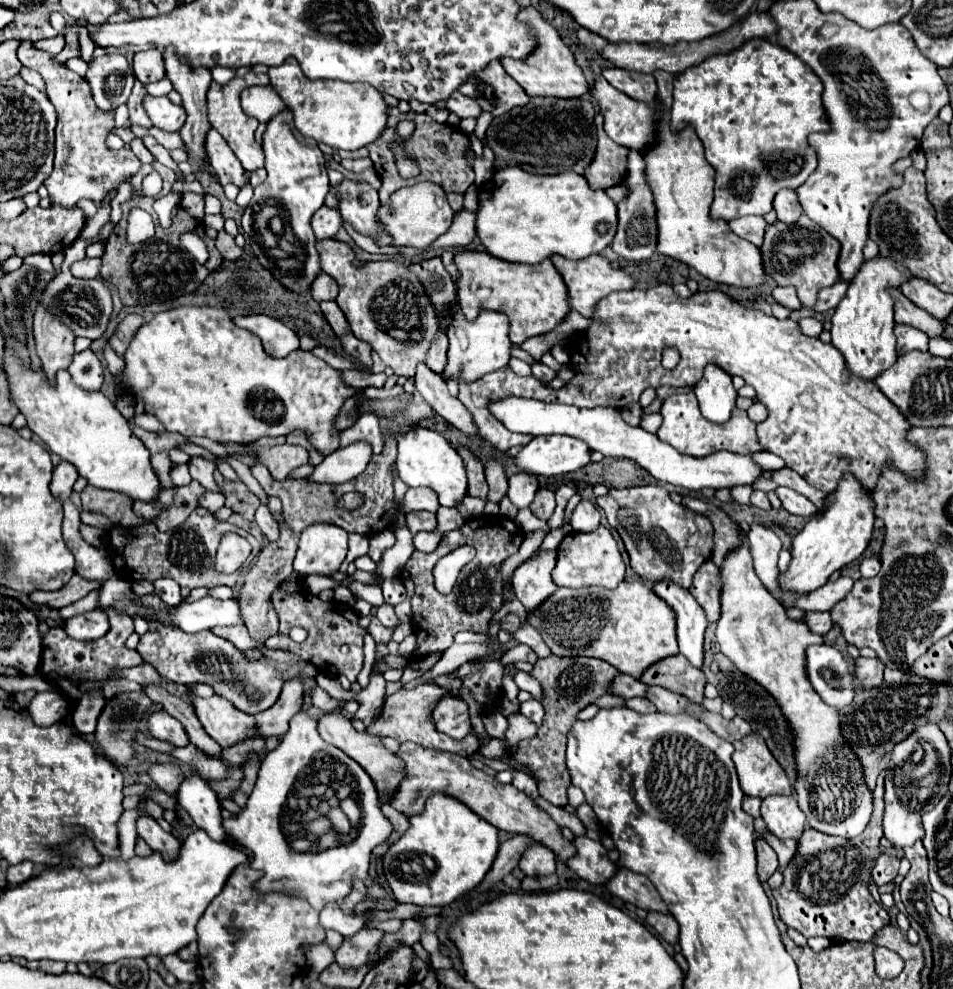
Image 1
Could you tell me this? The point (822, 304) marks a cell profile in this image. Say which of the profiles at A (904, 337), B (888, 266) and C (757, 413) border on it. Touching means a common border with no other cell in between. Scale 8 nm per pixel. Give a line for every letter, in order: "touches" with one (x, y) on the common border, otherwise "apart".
A: apart
B: touches (843, 296)
C: apart

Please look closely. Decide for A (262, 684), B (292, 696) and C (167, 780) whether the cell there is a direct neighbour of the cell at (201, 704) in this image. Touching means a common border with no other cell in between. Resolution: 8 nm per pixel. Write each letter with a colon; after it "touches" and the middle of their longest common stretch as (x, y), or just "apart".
A: touches (234, 705)
B: touches (256, 725)
C: apart

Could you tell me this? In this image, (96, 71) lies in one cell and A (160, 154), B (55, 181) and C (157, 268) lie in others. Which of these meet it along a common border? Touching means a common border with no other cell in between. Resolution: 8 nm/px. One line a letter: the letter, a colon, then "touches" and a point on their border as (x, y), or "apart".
A: apart
B: touches (94, 99)
C: apart

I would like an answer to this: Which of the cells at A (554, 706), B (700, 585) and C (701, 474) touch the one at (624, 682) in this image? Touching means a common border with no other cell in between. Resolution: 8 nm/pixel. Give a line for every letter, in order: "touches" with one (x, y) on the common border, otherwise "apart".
A: touches (610, 682)
B: apart
C: apart

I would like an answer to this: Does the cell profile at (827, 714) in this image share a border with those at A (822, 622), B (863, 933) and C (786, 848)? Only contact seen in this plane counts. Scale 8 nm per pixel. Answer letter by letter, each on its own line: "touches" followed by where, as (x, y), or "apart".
A: touches (811, 630)
B: touches (843, 836)
C: apart

